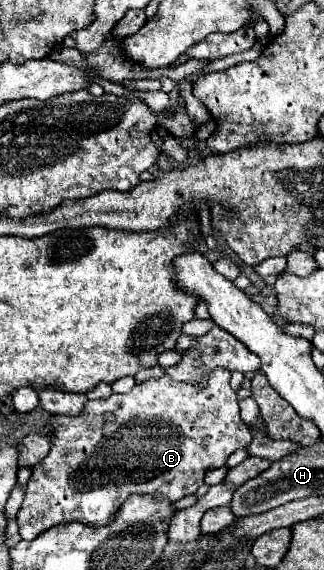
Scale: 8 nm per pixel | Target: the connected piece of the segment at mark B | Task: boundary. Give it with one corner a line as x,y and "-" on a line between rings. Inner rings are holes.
216,368
200,386
162,376
134,386
128,394
88,400
80,416
52,416
46,432
52,442
50,452
32,468
26,498
16,514
22,540
34,540
48,528
64,522
104,526
132,494
150,494
154,500
176,502
204,484
204,472
224,466
230,454
238,448
248,448
252,442
252,432
240,418
236,392
230,388
230,370
226,368

